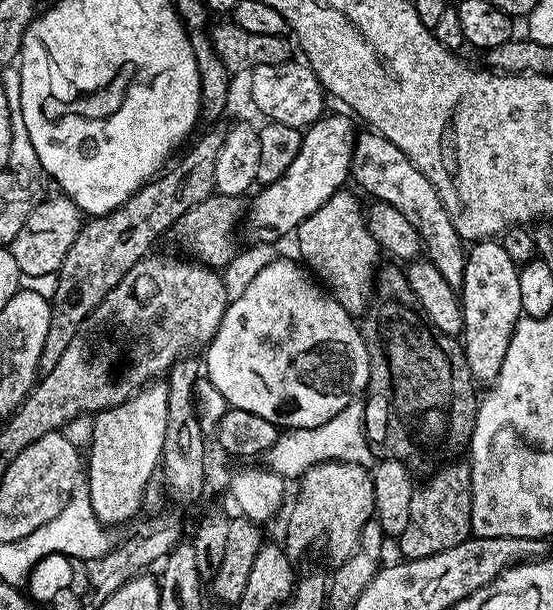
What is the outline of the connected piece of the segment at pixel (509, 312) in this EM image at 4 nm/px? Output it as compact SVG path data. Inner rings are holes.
M495 239L474 242L466 259L461 286L461 344L472 377L476 382L490 383L501 371L501 363L505 363L505 351L509 351L509 339L513 339L519 318L524 316L521 307L520 266L509 259L509 251L505 251L505 247Z

